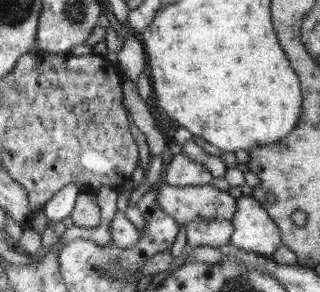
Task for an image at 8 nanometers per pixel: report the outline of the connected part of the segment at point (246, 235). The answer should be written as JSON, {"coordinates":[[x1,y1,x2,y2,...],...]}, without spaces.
{"coordinates":[[253,195,237,198,237,210,232,218,234,231,231,244,235,249,272,258,282,246,279,227]]}

